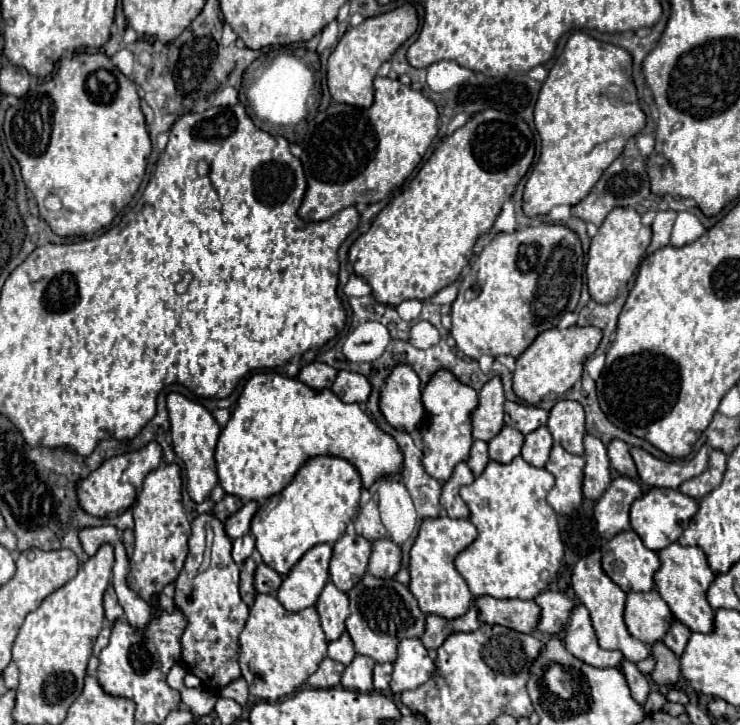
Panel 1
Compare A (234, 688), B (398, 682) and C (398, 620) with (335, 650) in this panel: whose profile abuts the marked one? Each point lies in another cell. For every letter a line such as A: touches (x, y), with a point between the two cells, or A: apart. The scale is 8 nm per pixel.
A: apart
B: apart
C: touches (352, 642)

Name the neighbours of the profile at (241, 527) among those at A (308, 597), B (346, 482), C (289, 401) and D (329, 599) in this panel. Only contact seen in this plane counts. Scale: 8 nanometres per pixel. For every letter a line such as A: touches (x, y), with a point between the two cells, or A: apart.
A: apart
B: touches (253, 517)
C: touches (251, 500)
D: apart

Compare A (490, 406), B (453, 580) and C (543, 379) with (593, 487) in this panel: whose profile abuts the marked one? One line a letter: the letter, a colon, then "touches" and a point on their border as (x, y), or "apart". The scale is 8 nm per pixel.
A: apart
B: apart
C: apart

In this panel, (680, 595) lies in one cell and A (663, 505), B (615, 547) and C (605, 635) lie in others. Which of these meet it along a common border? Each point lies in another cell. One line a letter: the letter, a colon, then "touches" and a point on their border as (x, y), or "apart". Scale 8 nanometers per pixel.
A: touches (666, 546)
B: touches (657, 569)
C: apart

